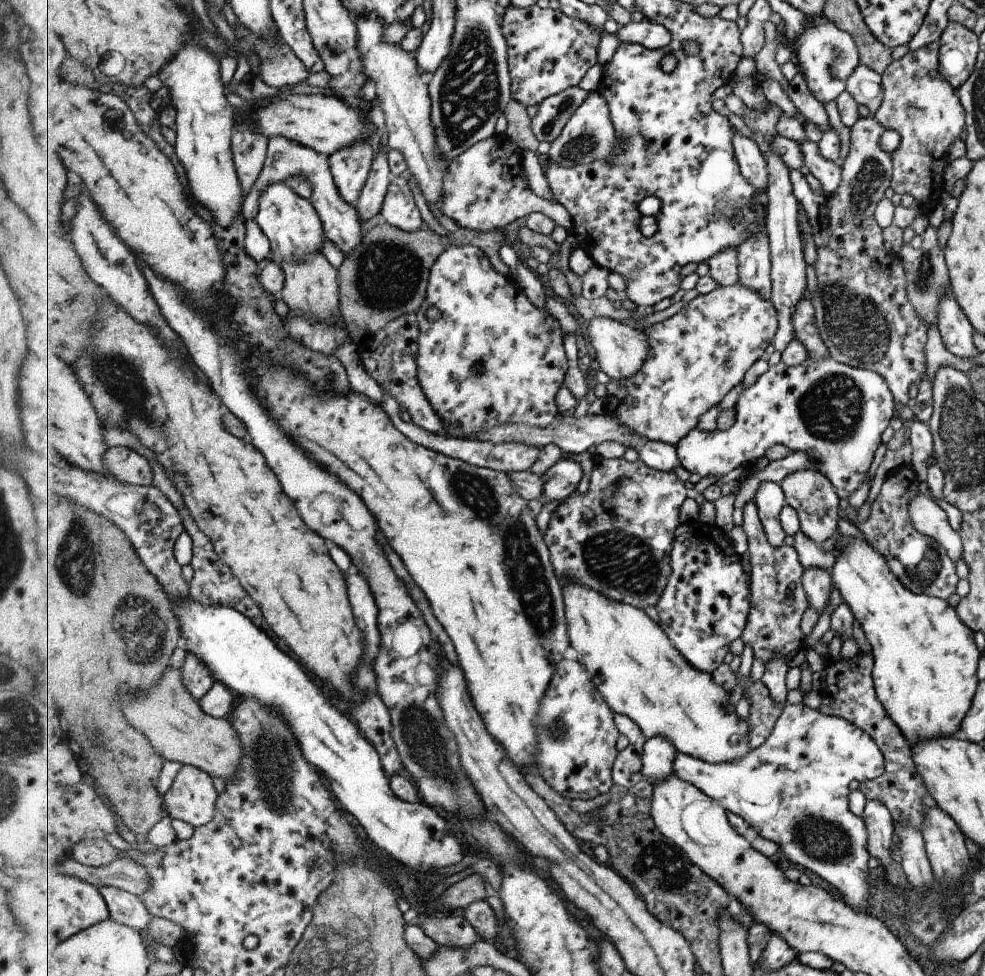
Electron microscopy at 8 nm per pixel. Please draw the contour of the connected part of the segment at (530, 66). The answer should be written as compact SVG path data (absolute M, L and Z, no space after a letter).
M509 6L502 22L509 44L513 96L528 108L541 107L552 96L579 87L586 74L599 64L603 32L584 20L570 18L561 9Z

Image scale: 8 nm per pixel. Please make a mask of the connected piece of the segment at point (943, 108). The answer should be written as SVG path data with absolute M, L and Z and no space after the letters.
M938 41L926 44L917 50L910 50L908 54L894 60L882 78L882 104L878 106L873 118L882 124L885 130L896 130L900 134L900 144L890 154L893 159L894 170L891 180L891 188L896 194L910 194L918 203L938 202L941 194L945 194L944 168L950 163L950 146L954 140L960 139L960 134L965 128L965 111L958 99L956 90L942 80L939 72L939 48Z

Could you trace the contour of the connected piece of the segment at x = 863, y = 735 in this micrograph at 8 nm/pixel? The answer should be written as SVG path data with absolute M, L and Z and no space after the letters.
M802 702L793 706L788 704L768 741L762 747L753 749L746 758L711 764L682 753L677 758L675 773L696 784L708 796L720 802L729 813L742 816L764 839L780 845L790 863L801 865L834 886L845 904L862 912L862 908L868 904L868 894L870 902L873 894L873 891L868 892L866 882L870 860L869 832L865 821L848 810L848 794L851 794L848 784L852 780L862 782L881 776L884 762L877 743L864 730L841 717L820 716L818 710Z

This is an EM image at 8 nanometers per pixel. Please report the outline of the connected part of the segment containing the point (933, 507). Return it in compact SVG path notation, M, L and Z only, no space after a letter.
M918 493L910 500L908 513L916 531L938 540L938 543L944 546L952 563L963 558L959 532L952 530L947 515L937 502L929 496Z

